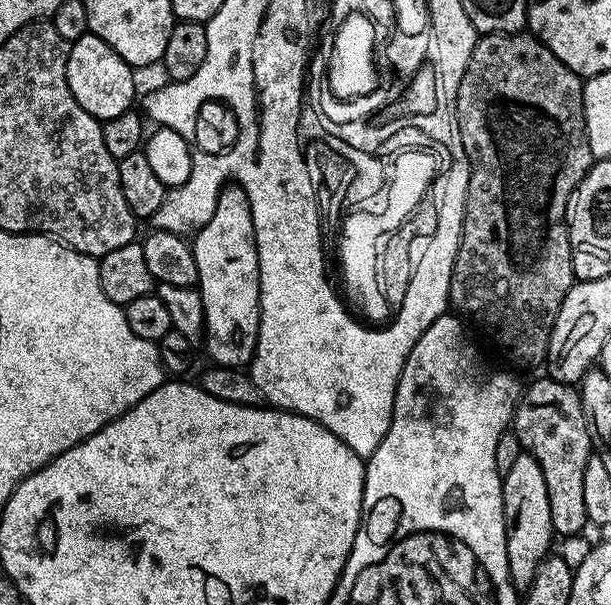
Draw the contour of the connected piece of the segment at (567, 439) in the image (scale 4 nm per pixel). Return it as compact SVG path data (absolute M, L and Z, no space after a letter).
M542 378L526 387L521 400L513 410L511 432L517 435L522 449L527 450L539 462L543 478L547 482L547 494L551 502L551 522L554 533L561 536L577 536L587 528L583 504L583 472L591 455L591 425L581 405L578 389L572 384Z

